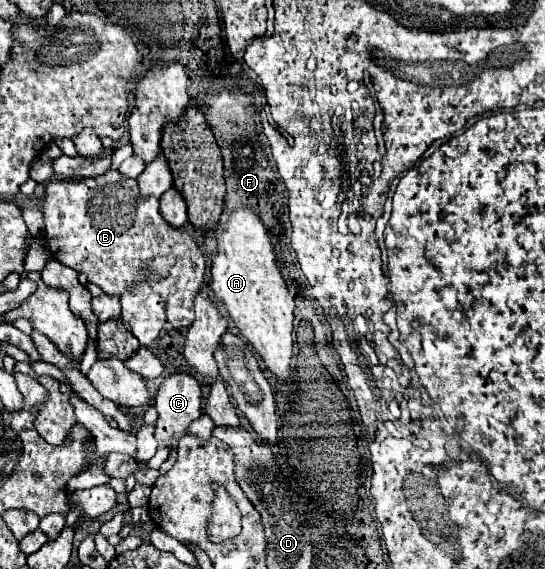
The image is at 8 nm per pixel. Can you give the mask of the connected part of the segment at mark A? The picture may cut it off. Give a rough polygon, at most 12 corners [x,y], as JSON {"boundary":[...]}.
{"boundary":[[248,208],[218,232],[212,292],[286,384],[294,300]]}

